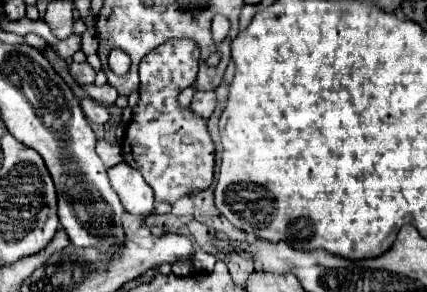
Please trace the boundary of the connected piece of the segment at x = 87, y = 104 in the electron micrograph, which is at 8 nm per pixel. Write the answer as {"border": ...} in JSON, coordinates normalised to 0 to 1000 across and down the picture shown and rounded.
{"border":[[[194,336],[190,342],[190,377],[199,390],[204,411],[213,418],[227,418],[227,425],[246,425],[255,411],[255,384],[246,363],[227,356],[218,336]]]}

